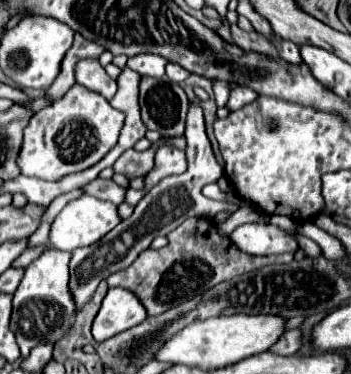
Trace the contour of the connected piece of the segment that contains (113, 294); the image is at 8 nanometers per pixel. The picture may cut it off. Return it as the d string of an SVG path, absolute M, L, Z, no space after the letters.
M109 288L99 314L93 322L95 342L103 342L121 334L147 318L147 312L139 298L125 288Z

